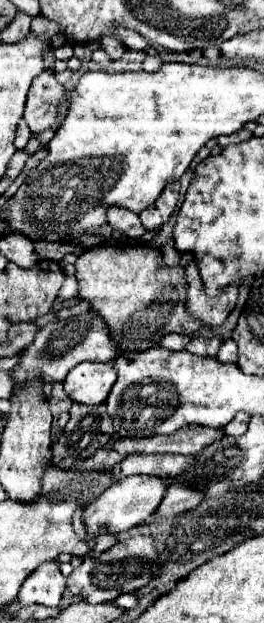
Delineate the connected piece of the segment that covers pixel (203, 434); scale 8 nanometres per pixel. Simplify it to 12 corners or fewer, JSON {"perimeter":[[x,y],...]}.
{"perimeter":[[184,426],[174,434],[124,438],[120,454],[198,454],[222,428]]}

